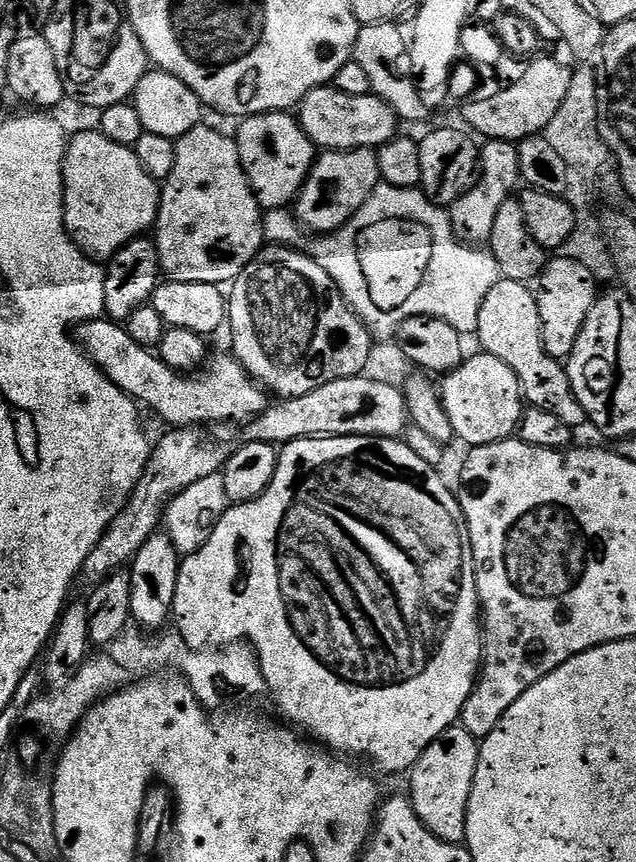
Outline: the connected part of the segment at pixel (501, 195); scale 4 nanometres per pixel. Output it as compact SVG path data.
M488 140L482 148L482 167L478 172L478 179L468 193L458 198L450 205L452 229L456 232L456 239L469 246L484 246L491 241L494 234L494 221L498 218L498 210L502 210L502 202L513 199L516 183L521 183L520 150L511 140Z

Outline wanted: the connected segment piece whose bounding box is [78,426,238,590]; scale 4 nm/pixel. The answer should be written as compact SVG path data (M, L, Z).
M204 426L172 428L160 441L155 441L143 478L124 509L109 524L98 546L90 550L86 562L80 567L78 580L85 584L85 589L97 588L111 572L121 571L134 559L145 542L157 535L159 528L156 527L161 527L167 506L178 493L194 486L194 482L202 482L202 478L217 475L223 469L224 463L238 447L236 432L232 428L235 427L220 426L215 430Z

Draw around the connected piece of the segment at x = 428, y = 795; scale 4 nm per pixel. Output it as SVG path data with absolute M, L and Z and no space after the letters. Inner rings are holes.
M463 726L448 728L430 746L426 746L418 762L410 769L412 792L410 799L416 817L440 840L451 844L464 844L466 814L470 802L470 790L474 786L474 774L478 766L480 745L477 737L471 736Z

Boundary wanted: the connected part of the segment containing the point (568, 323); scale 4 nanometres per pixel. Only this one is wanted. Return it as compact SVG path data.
M557 255L549 259L544 272L538 277L536 305L542 322L542 342L546 346L546 354L555 360L564 362L574 350L574 342L578 342L578 334L586 322L586 314L598 299L598 283L590 270L582 262L570 257Z

